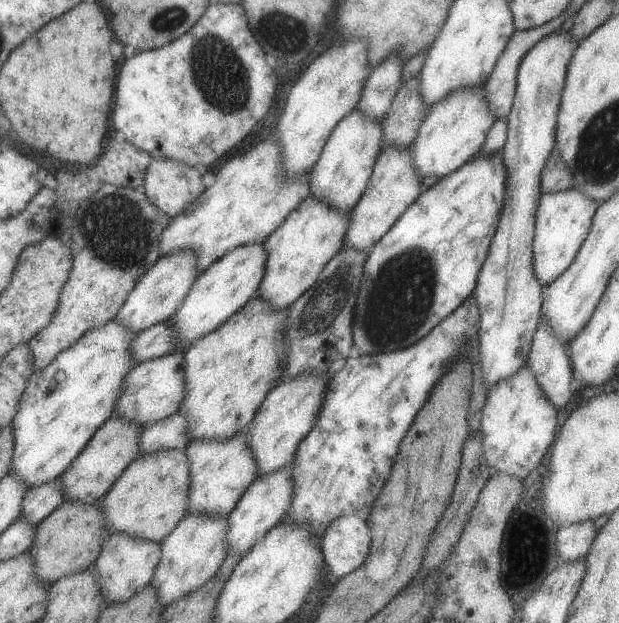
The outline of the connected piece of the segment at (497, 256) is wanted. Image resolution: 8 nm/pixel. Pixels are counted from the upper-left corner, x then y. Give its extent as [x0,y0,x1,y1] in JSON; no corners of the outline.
[473,29,579,390]

